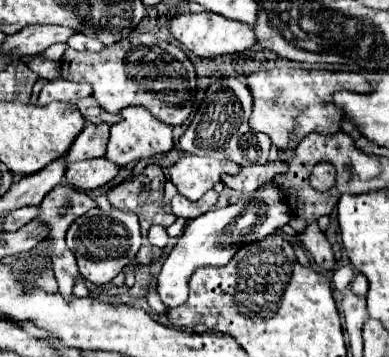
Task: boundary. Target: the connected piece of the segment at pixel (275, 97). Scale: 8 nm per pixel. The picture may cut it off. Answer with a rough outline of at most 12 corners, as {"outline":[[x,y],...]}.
{"outline":[[354,71],[246,77],[254,131],[292,151],[340,129],[332,93],[370,93]]}

